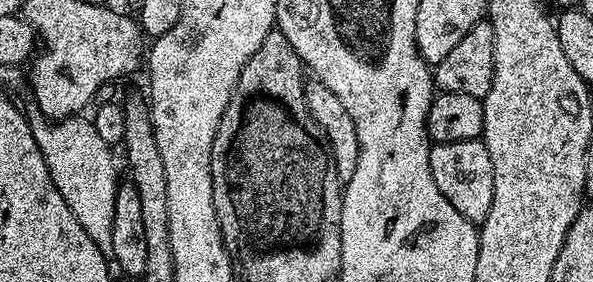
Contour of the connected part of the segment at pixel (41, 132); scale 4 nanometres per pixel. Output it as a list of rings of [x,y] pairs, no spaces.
[[[35,100],[26,106],[26,117],[34,140],[46,160],[54,188],[66,200],[66,208],[74,212],[74,220],[86,228],[86,236],[98,244],[105,256],[114,252],[114,200],[116,199],[116,162],[112,159],[113,147],[98,136],[98,128],[91,117],[73,116],[53,120],[47,118]]]

